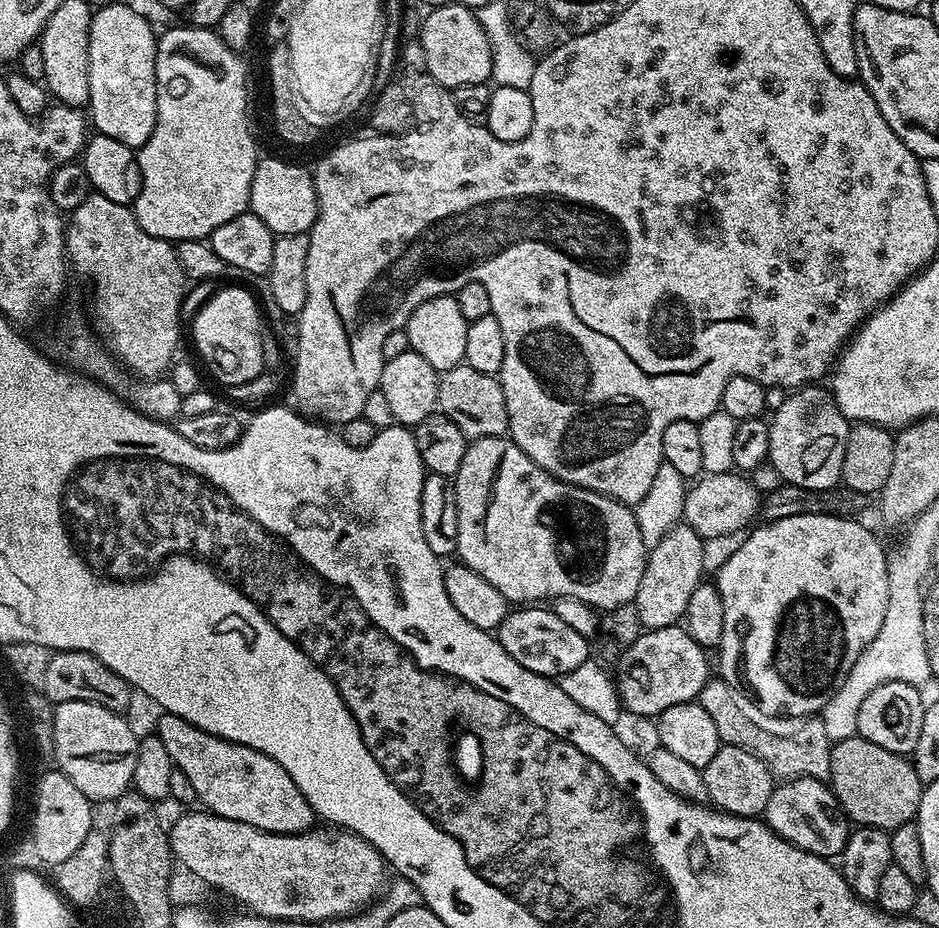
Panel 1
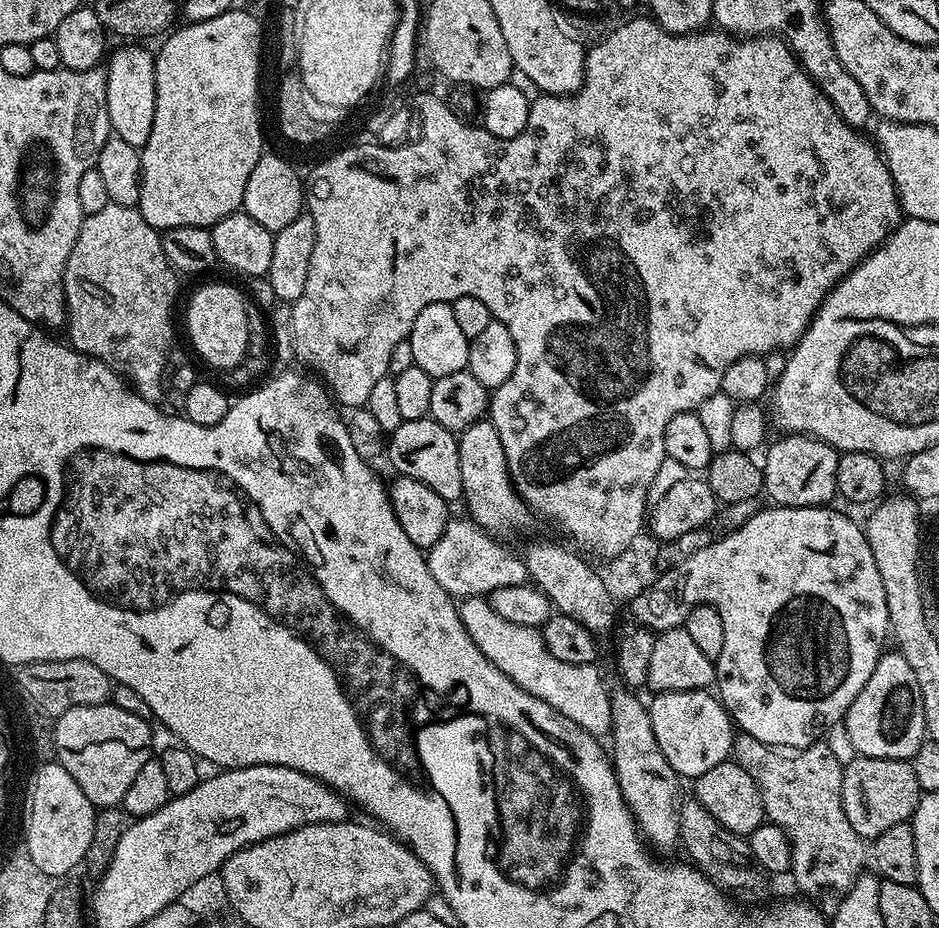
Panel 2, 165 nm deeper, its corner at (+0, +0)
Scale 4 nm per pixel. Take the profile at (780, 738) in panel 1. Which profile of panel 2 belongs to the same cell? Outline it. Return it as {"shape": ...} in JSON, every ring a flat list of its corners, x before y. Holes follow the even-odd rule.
{"shape":[[743,734,733,739,731,755,737,764,743,766,746,774,754,778,762,794,765,817,788,835,792,844,790,877,800,891,797,893,821,909,835,909,866,868,866,841,858,834,858,830,854,830,854,826,850,826,850,822,846,822,846,810,842,810,844,765,838,762,838,758,834,758,834,754,830,754,827,742,817,742,805,748,774,746]]}

